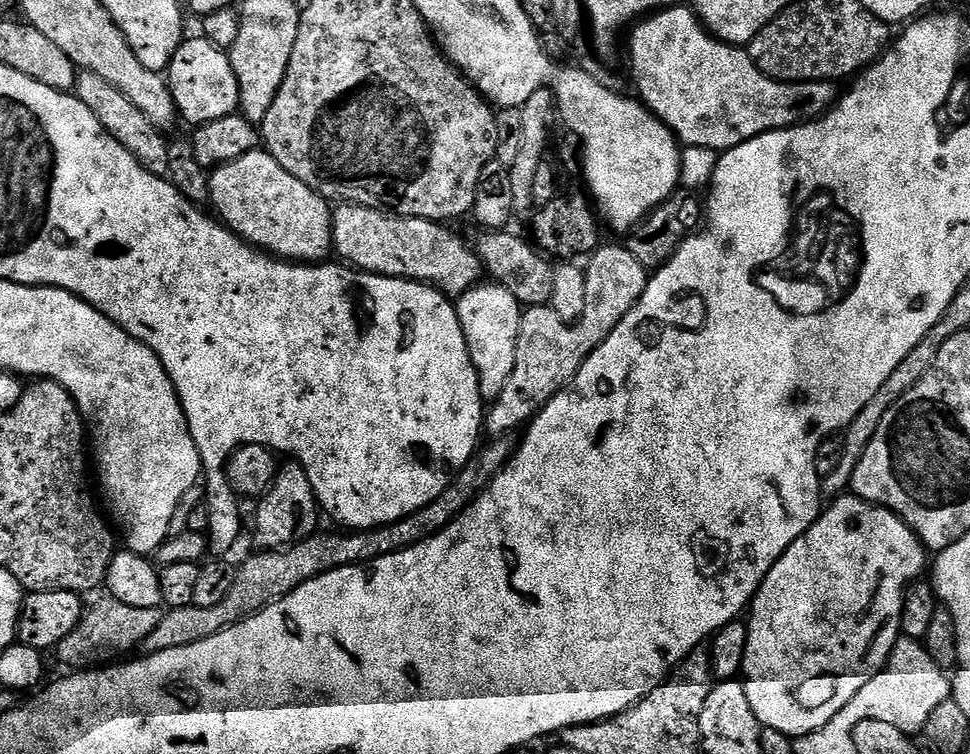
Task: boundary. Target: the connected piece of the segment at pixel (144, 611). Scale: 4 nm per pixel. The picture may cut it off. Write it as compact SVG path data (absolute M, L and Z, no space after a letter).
M111 598L103 599L98 601L93 608L89 607L84 615L80 617L78 626L74 626L74 630L70 630L70 634L66 634L66 638L62 638L62 642L56 645L54 655L68 667L65 669L91 670L97 666L111 665L113 662L127 657L132 654L127 654L127 652L132 652L135 648L139 649L146 638L150 638L150 634L154 634L154 629L158 627L158 622L162 622L164 617L165 609L163 607L126 606L126 602L118 602Z

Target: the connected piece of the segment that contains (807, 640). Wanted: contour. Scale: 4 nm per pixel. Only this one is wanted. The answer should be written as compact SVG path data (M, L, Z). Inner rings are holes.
M855 494L837 496L829 504L774 562L746 612L748 637L742 669L746 698L761 729L778 730L793 738L826 726L870 678L883 670L901 635L904 592L926 572L924 545L889 508L879 508Z

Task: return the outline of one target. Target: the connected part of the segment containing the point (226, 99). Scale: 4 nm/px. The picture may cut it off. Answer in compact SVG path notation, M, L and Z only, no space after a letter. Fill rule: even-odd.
M196 34L193 40L192 37L185 39L178 46L174 58L168 64L166 79L181 121L199 126L218 118L237 115L240 107L239 84L229 53L214 46L214 42L204 39L203 35Z

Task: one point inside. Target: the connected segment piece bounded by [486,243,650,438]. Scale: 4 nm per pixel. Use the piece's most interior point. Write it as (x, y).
(549, 354)

